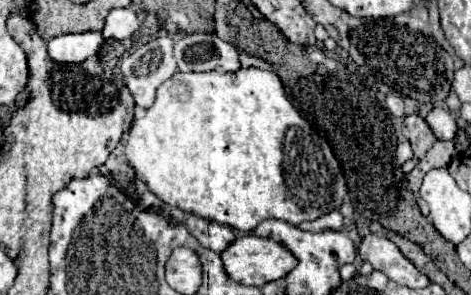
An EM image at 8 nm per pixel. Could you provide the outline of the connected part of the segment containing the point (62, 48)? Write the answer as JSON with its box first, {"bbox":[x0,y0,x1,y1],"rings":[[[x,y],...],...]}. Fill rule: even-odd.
{"bbox":[47,33,103,63],"rings":[[[67,33],[67,35],[59,35],[59,37],[53,37],[51,41],[47,41],[47,47],[49,47],[49,57],[57,63],[81,63],[89,55],[95,55],[99,51],[101,43],[103,43],[101,33]]]}

